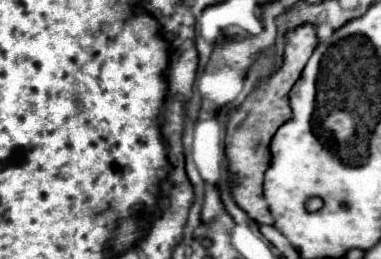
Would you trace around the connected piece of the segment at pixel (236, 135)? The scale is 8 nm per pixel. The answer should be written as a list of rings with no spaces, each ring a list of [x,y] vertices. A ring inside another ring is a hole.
[[[303,24],[293,30],[285,32],[285,52],[283,52],[283,66],[269,78],[259,80],[255,90],[243,100],[237,108],[229,112],[227,120],[227,136],[225,136],[225,156],[227,166],[231,172],[231,196],[237,202],[239,208],[243,208],[257,224],[273,224],[273,218],[269,214],[267,202],[263,198],[263,176],[271,160],[269,142],[277,128],[289,120],[291,108],[289,108],[289,90],[299,80],[301,70],[305,68],[309,56],[313,54],[317,46],[317,32],[313,24]]]

